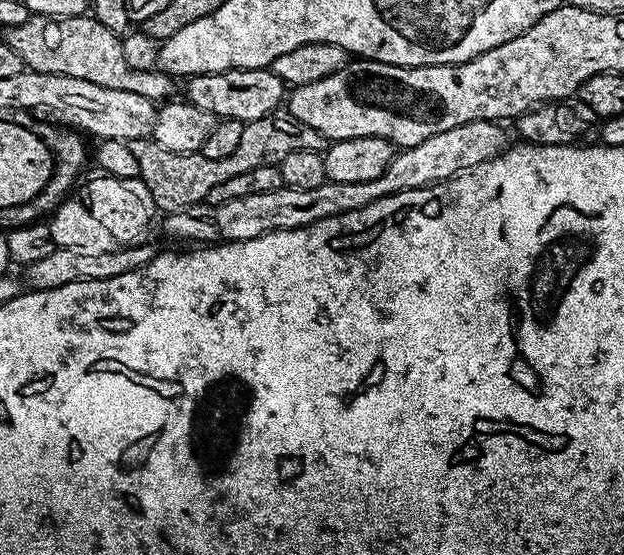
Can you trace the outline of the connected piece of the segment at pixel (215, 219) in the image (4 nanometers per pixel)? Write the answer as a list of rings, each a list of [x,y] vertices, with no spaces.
[[[498,121],[470,122],[461,124],[457,128],[449,128],[449,132],[437,132],[437,136],[429,136],[429,140],[421,140],[421,144],[400,149],[395,159],[377,176],[377,180],[361,180],[361,184],[341,184],[340,182],[323,182],[321,188],[293,188],[282,186],[273,192],[257,192],[253,196],[245,196],[237,200],[225,200],[219,206],[210,202],[198,202],[184,210],[177,210],[166,215],[163,230],[171,238],[180,238],[181,241],[191,241],[191,244],[218,244],[220,242],[244,242],[253,240],[262,234],[274,230],[296,230],[302,226],[313,224],[317,220],[325,220],[329,216],[337,216],[341,212],[351,212],[365,208],[373,200],[381,200],[390,194],[400,194],[406,190],[416,190],[422,186],[433,186],[436,182],[446,182],[448,178],[462,174],[464,170],[472,170],[503,153],[508,145],[507,138]]]

